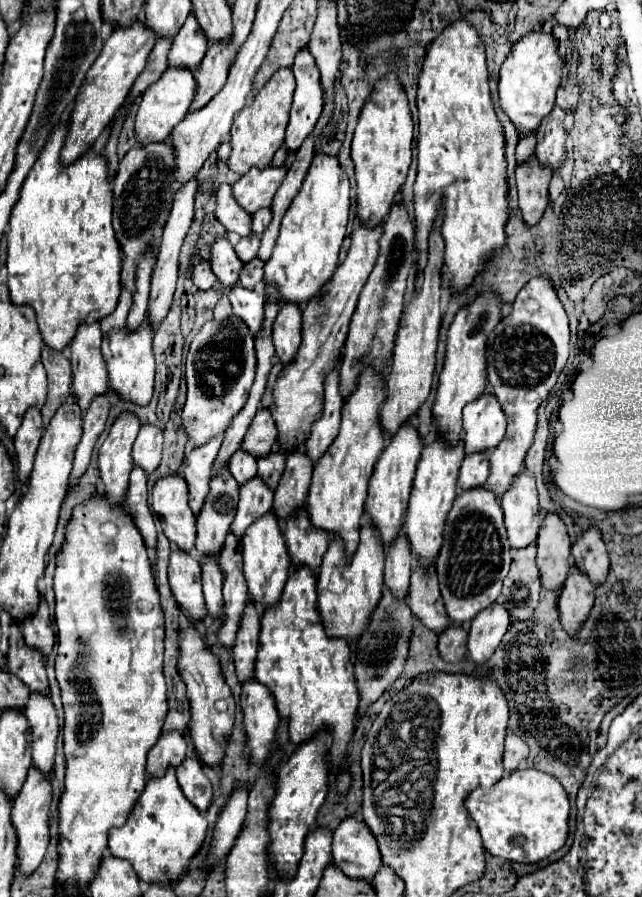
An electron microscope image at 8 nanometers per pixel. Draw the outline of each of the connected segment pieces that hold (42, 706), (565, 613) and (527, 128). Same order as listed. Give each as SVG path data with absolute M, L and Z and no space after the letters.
M32 692L24 708L32 730L32 764L42 772L54 766L54 750L58 736L58 714L48 694Z
M572 566L558 596L560 620L568 634L574 634L576 628L580 628L580 624L588 618L588 612L594 604L594 590L596 588L590 578L580 572L578 566Z
M544 30L528 32L518 42L514 42L512 52L504 60L500 68L500 106L516 124L518 132L534 132L540 126L540 120L550 114L556 98L556 90L560 88L564 74L564 60L558 54L558 44L554 34L546 34Z

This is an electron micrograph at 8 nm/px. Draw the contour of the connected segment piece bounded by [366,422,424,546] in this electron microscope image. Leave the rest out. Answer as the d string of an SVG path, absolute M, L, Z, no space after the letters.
M406 422L396 434L390 436L386 448L382 450L376 466L374 466L374 474L370 478L368 484L368 498L366 498L366 512L370 516L370 522L380 530L382 534L382 542L384 546L388 546L400 526L404 524L404 516L406 516L406 506L408 506L408 496L412 490L412 480L414 480L414 470L422 452L422 438L418 434L418 430Z

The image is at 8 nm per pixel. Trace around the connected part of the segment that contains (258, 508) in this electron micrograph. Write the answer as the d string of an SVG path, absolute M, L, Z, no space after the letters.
M254 476L248 482L240 484L240 502L238 502L238 512L236 518L230 526L230 530L238 536L244 536L246 528L264 512L272 508L272 498L274 490L260 478Z

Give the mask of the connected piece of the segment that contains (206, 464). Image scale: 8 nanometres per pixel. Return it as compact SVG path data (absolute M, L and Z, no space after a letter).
M222 436L216 440L210 440L202 448L188 450L188 468L184 472L184 480L190 490L190 508L194 516L200 514L200 508L204 506L204 500L210 492L210 476L212 476L212 462L220 450Z

